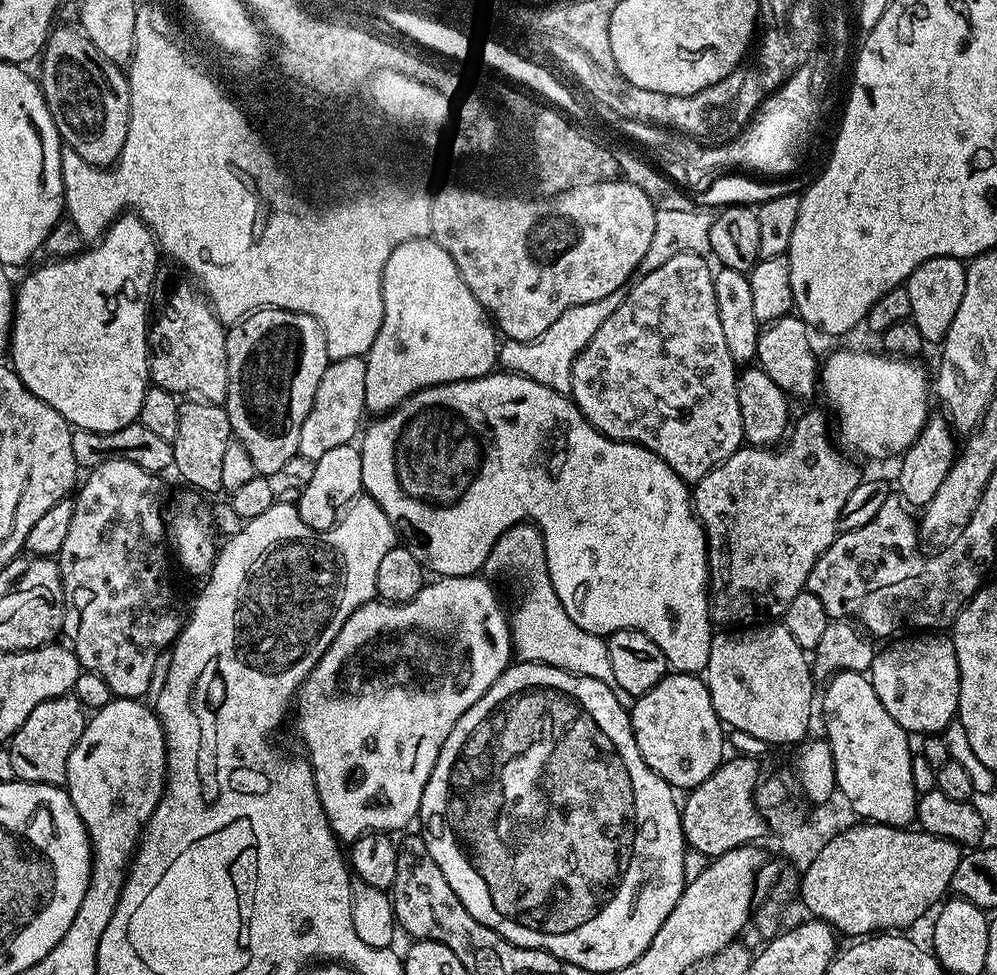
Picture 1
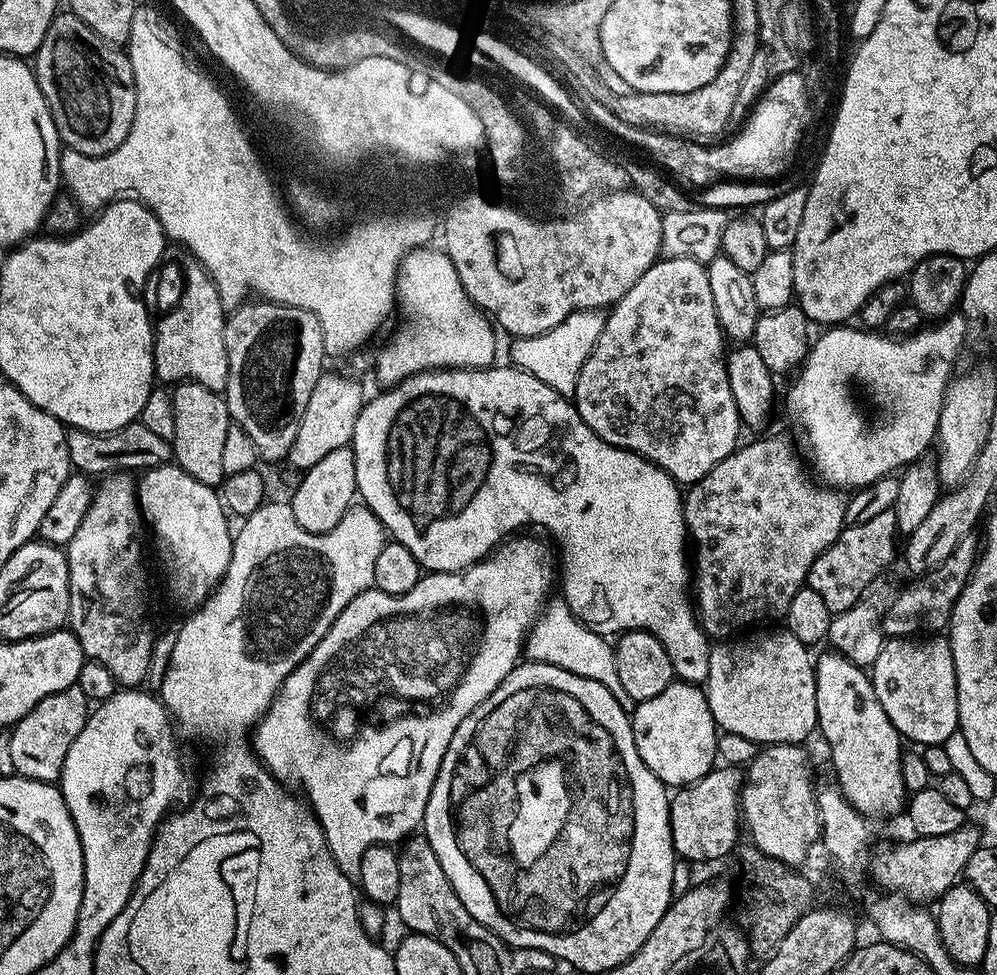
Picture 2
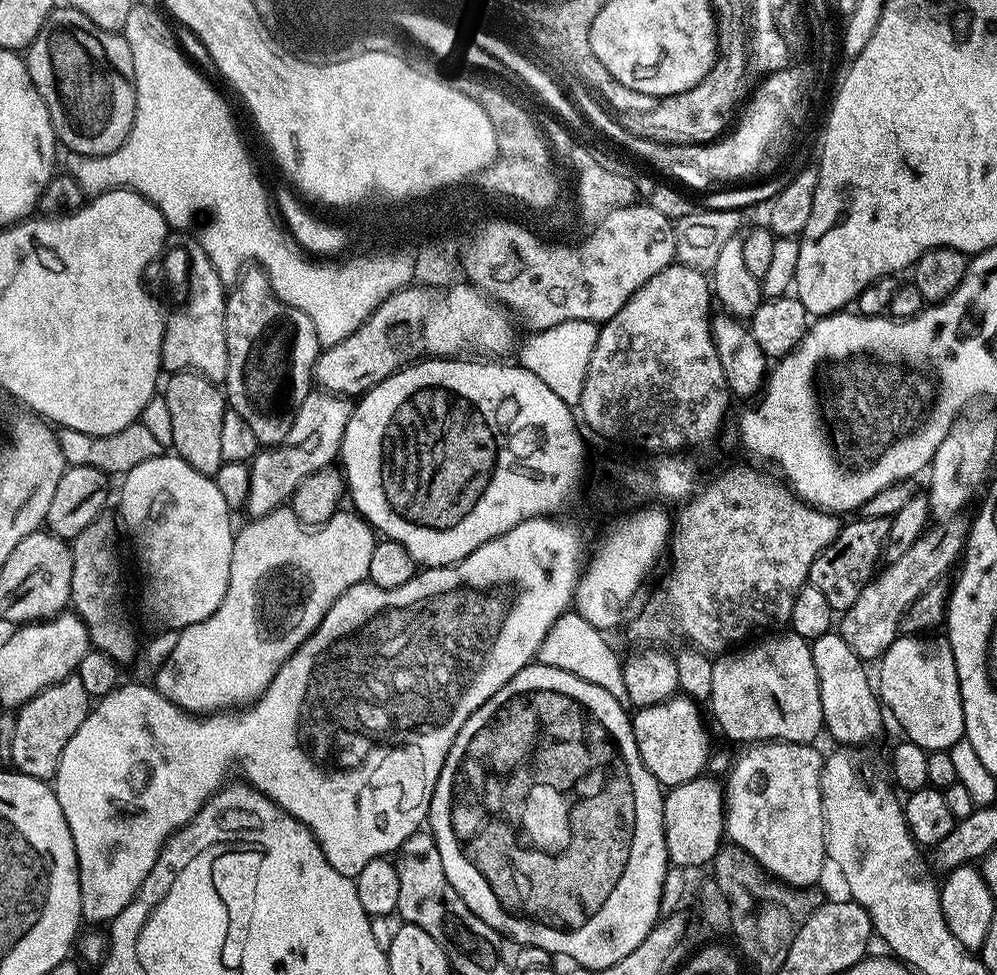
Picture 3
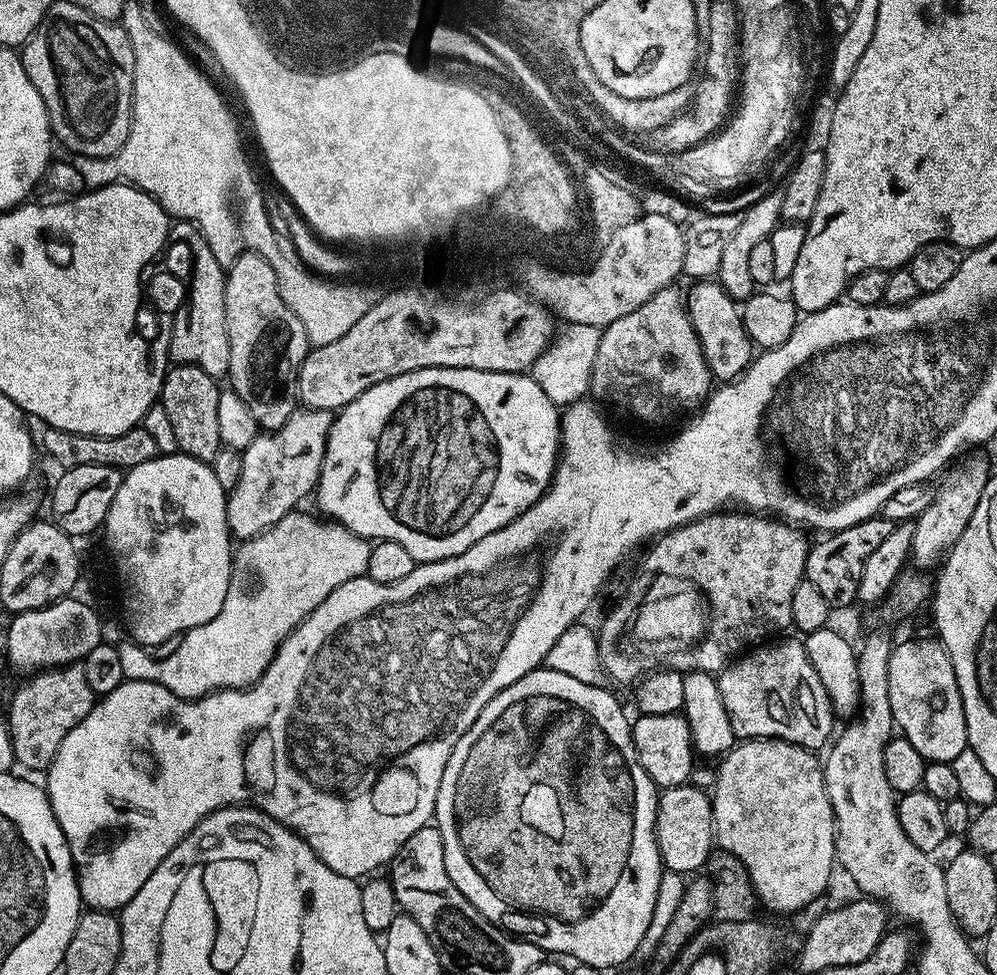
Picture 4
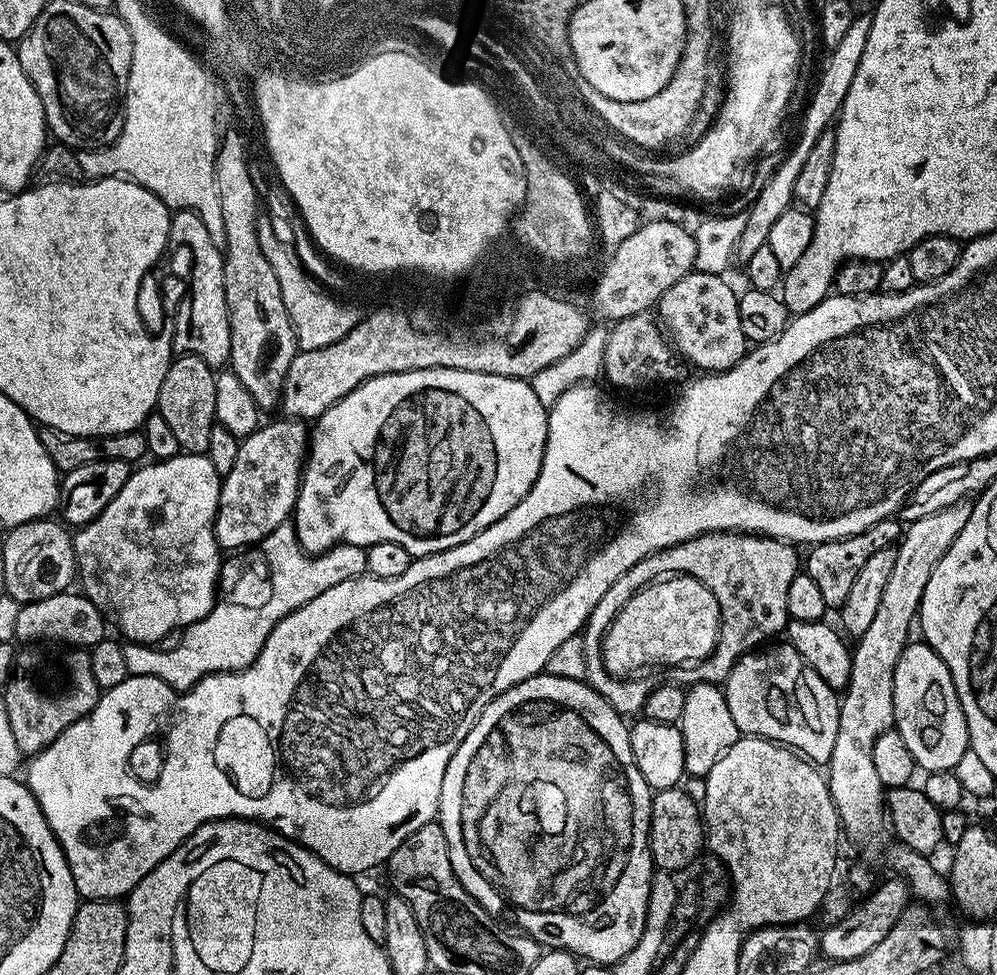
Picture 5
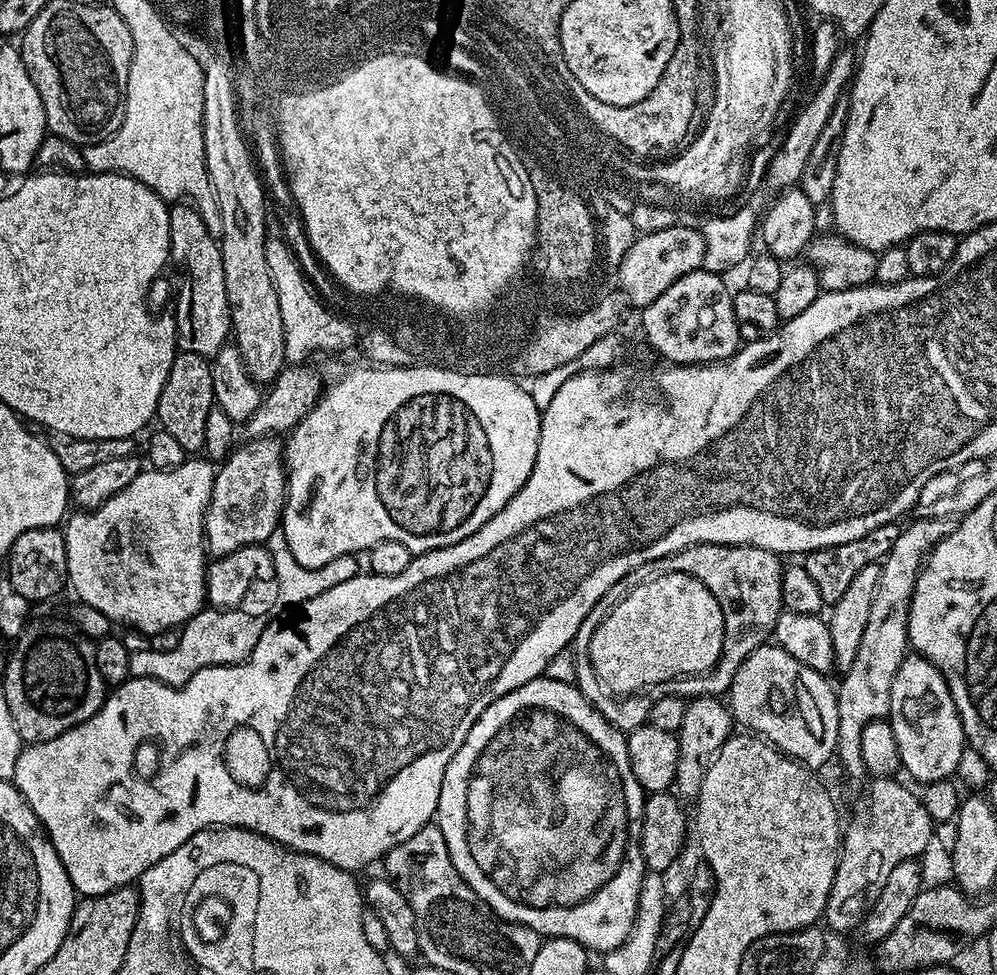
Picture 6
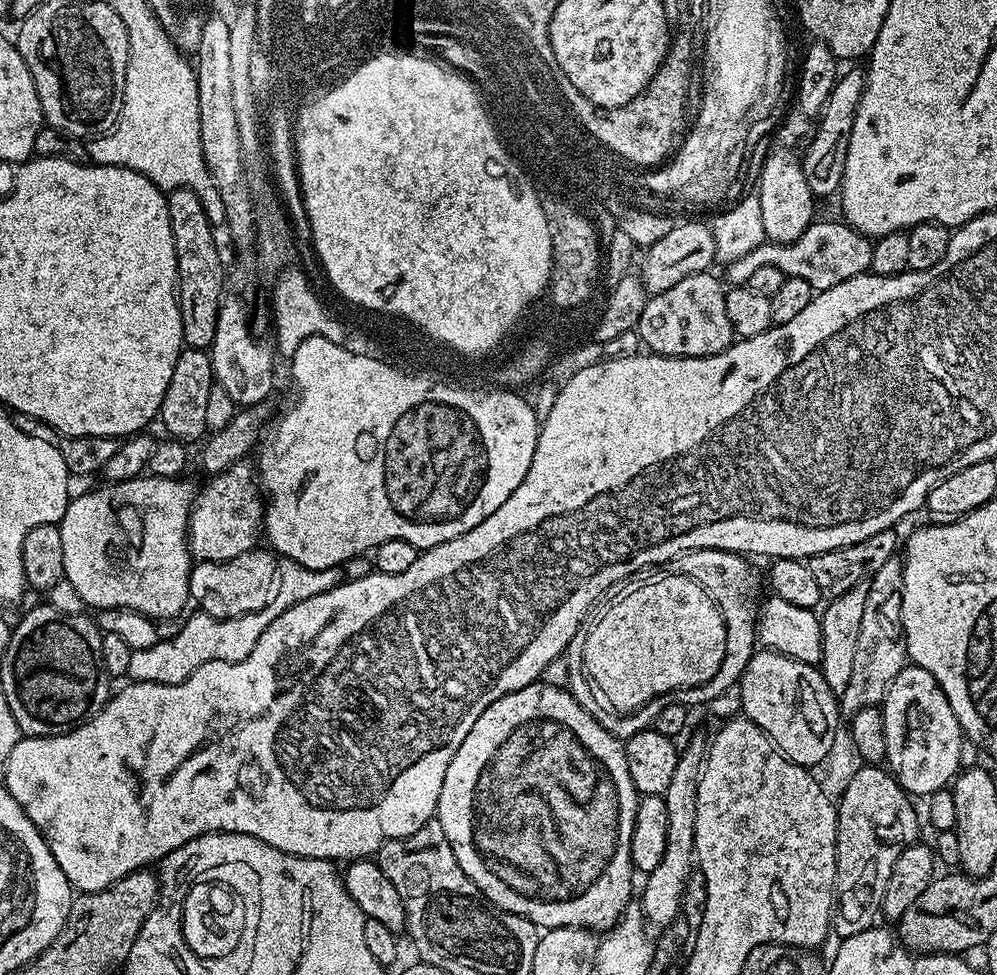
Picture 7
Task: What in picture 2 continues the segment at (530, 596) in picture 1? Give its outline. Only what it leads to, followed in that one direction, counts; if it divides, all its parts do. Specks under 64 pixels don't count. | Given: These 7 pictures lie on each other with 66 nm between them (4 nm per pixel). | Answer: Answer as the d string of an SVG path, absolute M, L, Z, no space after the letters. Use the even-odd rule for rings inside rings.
M556 598L556 600L549 599L545 603L540 615L536 618L535 624L528 631L522 652L533 664L558 666L562 670L570 670L570 674L578 674L582 678L590 678L594 682L606 686L606 690L610 690L610 694L614 694L618 706L622 706L624 712L631 714L636 708L638 701L630 698L630 694L626 694L622 681L618 678L618 666L616 665L616 654L613 645L608 643L609 641L605 637L593 632L591 628L587 628L570 610L570 606L564 599Z

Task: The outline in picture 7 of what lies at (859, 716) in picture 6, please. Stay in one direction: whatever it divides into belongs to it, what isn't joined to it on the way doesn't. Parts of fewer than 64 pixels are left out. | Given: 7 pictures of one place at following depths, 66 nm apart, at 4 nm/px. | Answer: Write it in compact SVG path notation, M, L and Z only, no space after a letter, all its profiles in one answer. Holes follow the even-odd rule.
M893 558L882 566L867 581L866 611L862 613L862 630L858 633L858 647L854 653L854 667L846 690L838 698L839 715L850 718L858 710L883 705L888 687L898 678L898 674L909 663L906 638L902 626L902 586L903 563Z

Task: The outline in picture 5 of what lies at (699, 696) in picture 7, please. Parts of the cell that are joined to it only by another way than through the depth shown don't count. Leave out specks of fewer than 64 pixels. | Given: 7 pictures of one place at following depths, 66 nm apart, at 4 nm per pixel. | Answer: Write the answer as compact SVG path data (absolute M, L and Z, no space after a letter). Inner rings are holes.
M742 531L703 532L686 542L678 542L642 558L639 565L646 567L650 574L664 572L660 574L692 576L702 582L718 602L720 632L712 652L691 666L673 671L671 683L681 686L723 685L744 655L759 649L772 640L771 636L779 632L781 635L787 629L790 617L786 610L786 597L790 582L794 582L802 568L801 553L799 556L796 552L799 551L787 540L778 540L775 536L757 536Z

